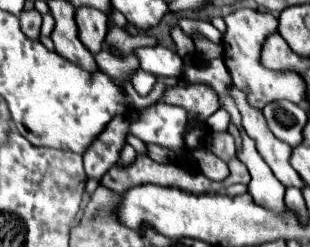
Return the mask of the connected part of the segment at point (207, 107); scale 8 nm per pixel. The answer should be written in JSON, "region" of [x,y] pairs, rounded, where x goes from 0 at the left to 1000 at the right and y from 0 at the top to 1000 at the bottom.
{"region":[[[671,344],[545,352],[535,385],[523,393],[523,409],[529,417],[555,417],[555,425],[581,425],[581,433],[594,433],[606,449],[606,466],[613,466],[606,522],[619,522],[619,482],[632,466],[652,490],[665,490],[665,474],[677,474],[690,449],[710,441],[703,393],[684,368],[684,352],[671,352]]]}

